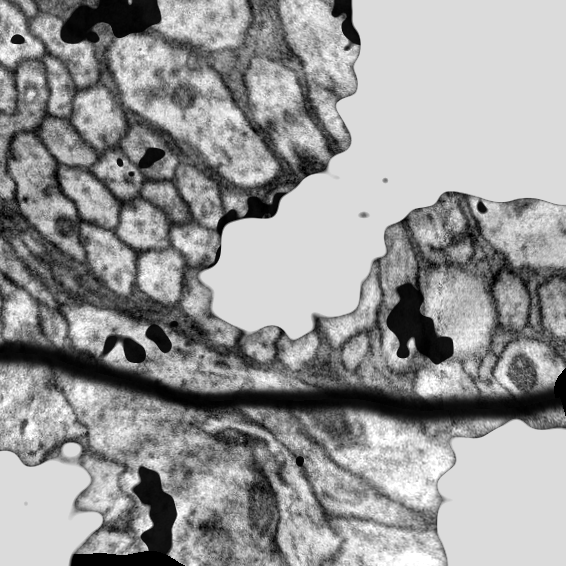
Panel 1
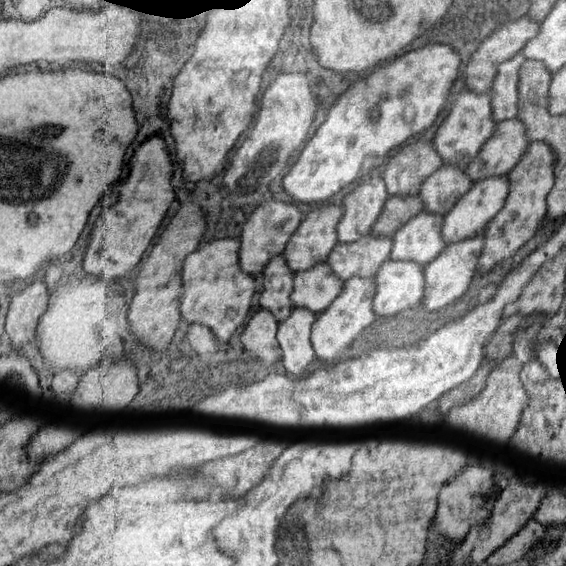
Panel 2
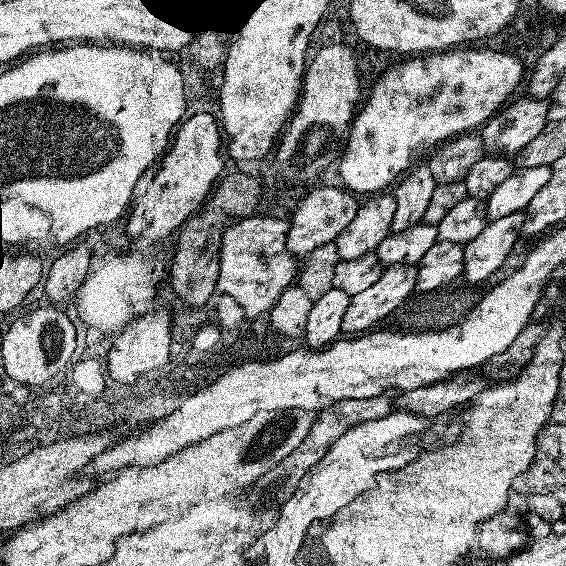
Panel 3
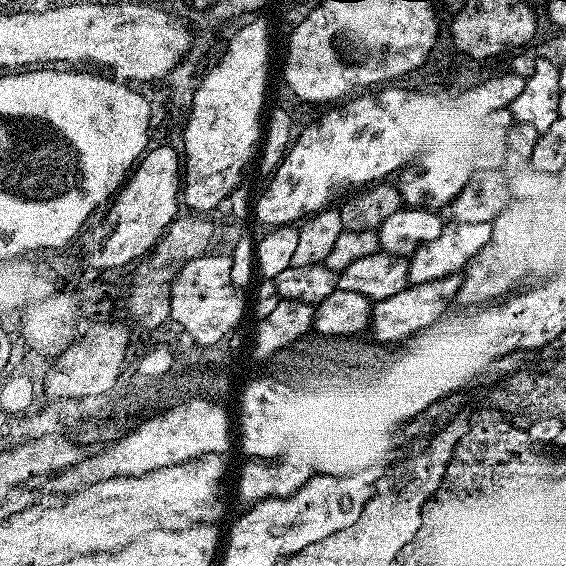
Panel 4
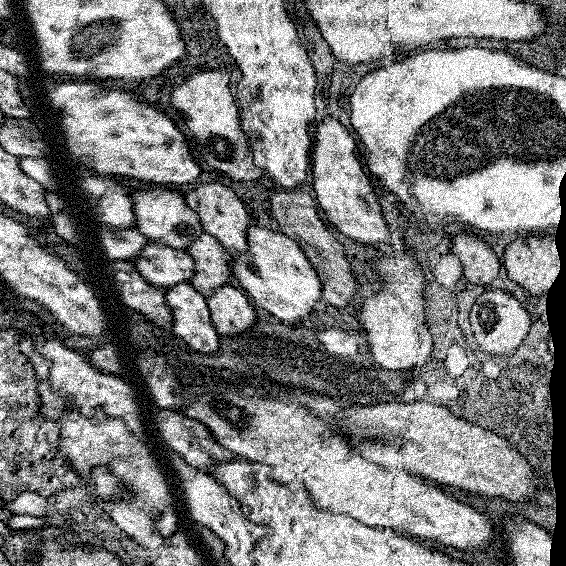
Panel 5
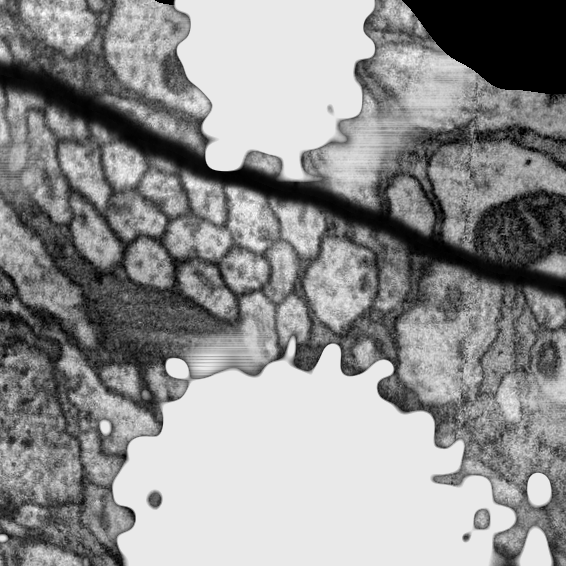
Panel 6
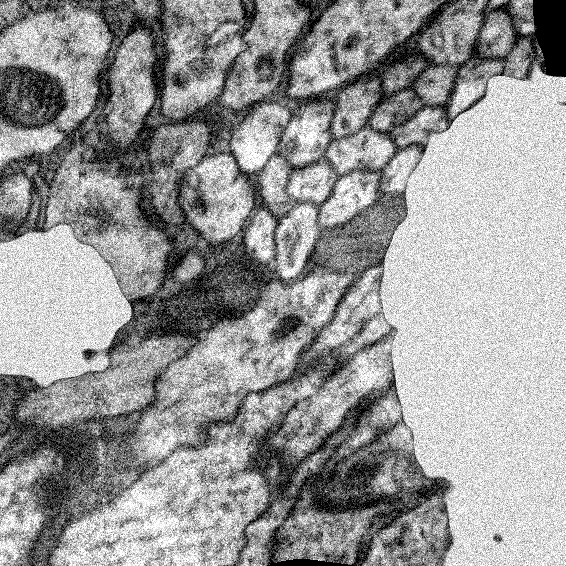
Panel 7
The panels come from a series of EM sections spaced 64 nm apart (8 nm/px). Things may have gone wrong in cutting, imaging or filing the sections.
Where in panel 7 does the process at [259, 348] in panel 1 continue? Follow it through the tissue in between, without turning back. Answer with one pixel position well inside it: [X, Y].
[297, 234]

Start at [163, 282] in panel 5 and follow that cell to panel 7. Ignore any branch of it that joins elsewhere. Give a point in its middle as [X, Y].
[314, 184]

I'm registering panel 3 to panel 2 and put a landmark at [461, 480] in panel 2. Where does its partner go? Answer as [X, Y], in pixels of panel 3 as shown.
[500, 518]

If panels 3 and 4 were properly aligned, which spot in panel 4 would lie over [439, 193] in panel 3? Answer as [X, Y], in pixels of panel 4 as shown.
[342, 243]

